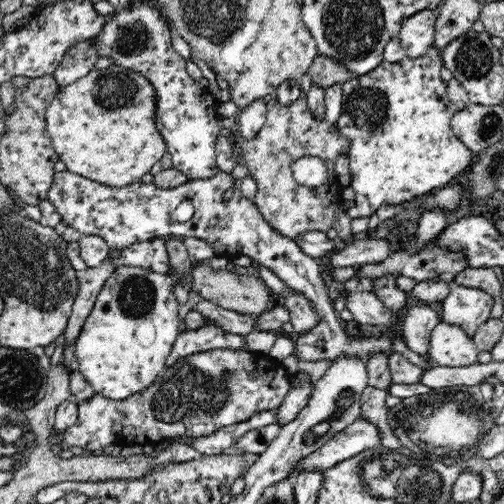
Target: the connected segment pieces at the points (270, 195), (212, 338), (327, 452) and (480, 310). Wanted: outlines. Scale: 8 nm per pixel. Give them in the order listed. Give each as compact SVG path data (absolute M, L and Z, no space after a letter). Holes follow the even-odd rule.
M301 88L300 97L292 104L284 106L276 97L266 104L264 127L252 140L235 140L237 153L242 165L249 170L257 182L257 193L253 200L262 217L272 229L294 241L302 232L319 231L326 233L334 223L336 212L342 204L342 191L336 173L335 163L340 156L347 156L352 141L342 134L332 132L326 118L316 119L307 104L307 92ZM304 156L320 158L328 170L328 177L320 186L302 186L296 182L292 164Z
M210 323L202 328L187 330L178 335L167 357L164 370L178 364L180 359L214 349L248 350L241 335L226 332L216 323Z
M358 418L344 430L337 432L326 444L308 454L298 462L298 466L288 474L286 479L294 481L300 473L328 470L337 462L348 460L366 449L372 450L379 446L380 432L378 428Z
M453 284L438 307L444 321L462 327L470 338L478 326L490 318L492 306L494 298L487 292Z

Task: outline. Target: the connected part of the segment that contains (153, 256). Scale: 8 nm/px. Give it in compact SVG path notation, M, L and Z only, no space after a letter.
M152 238L134 243L122 250L113 262L116 266L142 266L162 274L168 273L171 264L165 248L164 238Z

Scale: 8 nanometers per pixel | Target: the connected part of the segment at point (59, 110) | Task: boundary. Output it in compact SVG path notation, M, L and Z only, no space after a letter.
M113 64L103 70L92 69L78 82L59 90L45 120L54 151L66 170L116 188L140 183L142 176L167 154L166 142L156 130L155 111L156 94L149 80Z

